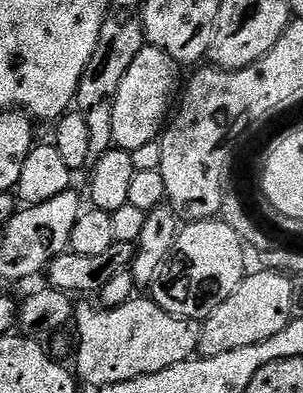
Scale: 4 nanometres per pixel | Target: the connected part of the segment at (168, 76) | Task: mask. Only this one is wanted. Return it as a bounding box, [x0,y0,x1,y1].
[112,47,180,153]

